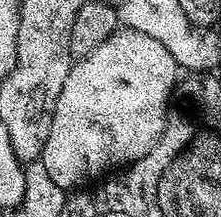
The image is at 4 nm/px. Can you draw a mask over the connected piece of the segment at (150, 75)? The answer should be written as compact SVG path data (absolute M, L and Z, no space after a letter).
M126 27L105 39L105 43L101 43L93 55L76 60L65 79L65 87L61 87L61 95L53 111L53 123L49 127L49 139L41 158L45 171L57 183L57 187L75 191L82 186L79 185L82 181L90 177L102 178L102 173L114 165L127 167L132 161L141 160L157 144L167 127L169 110L163 101L171 97L175 72L177 66L173 55L169 55L169 51L165 51L165 47L153 39L153 35Z

